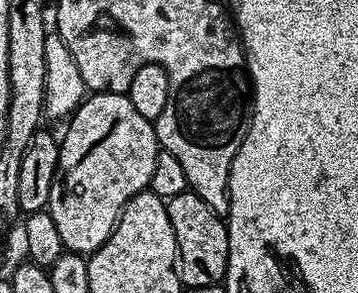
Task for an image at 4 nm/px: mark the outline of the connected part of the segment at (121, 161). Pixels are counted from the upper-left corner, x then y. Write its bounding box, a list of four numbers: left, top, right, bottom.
[47,89,159,257]

